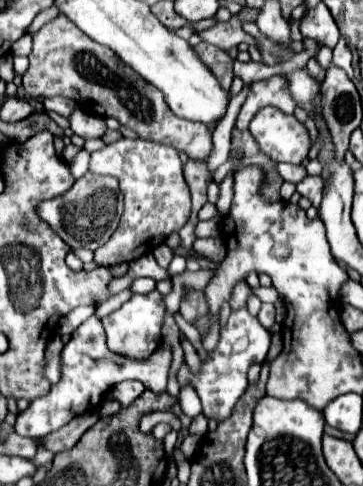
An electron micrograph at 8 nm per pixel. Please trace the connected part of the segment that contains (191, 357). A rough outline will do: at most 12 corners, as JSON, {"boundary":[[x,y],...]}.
{"boundary":[[180,334],[184,359],[194,373],[200,370],[201,358],[185,335]]}

